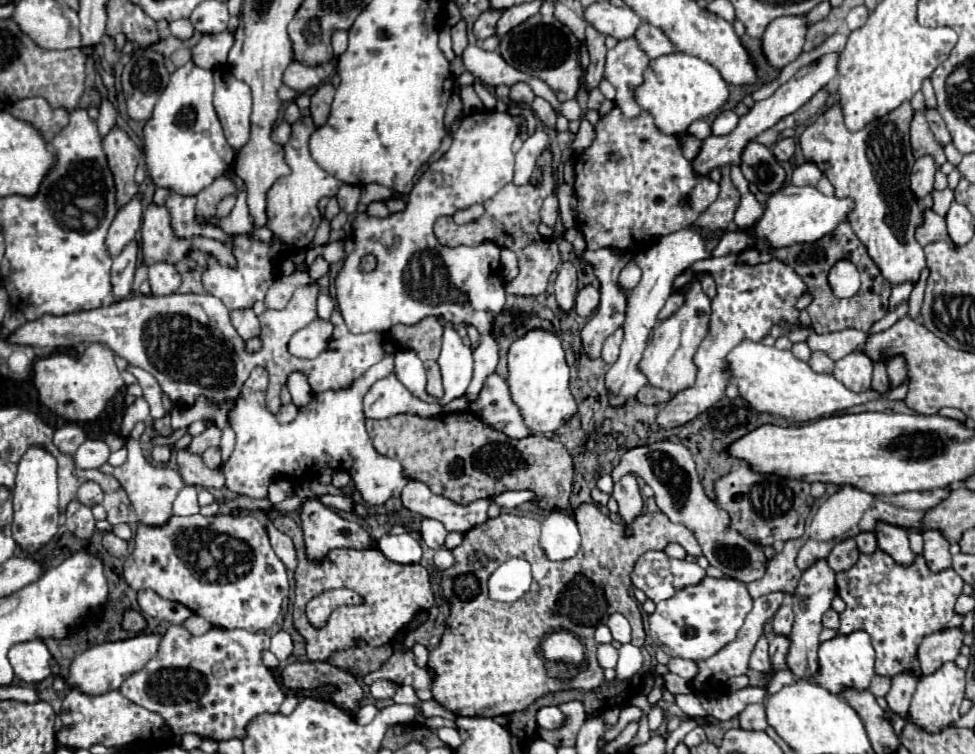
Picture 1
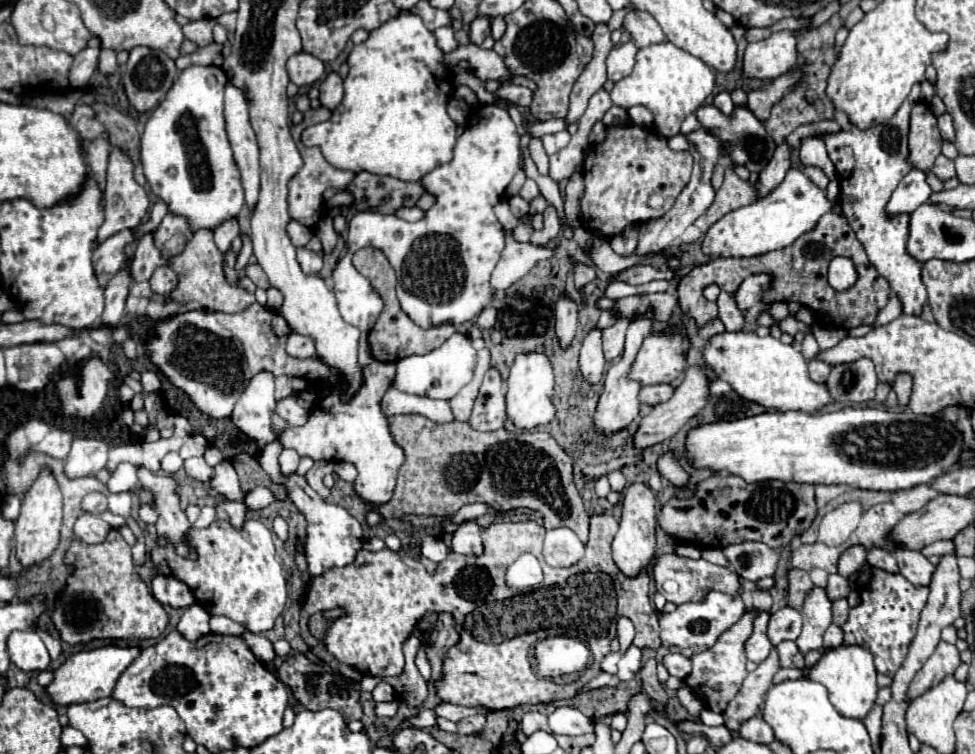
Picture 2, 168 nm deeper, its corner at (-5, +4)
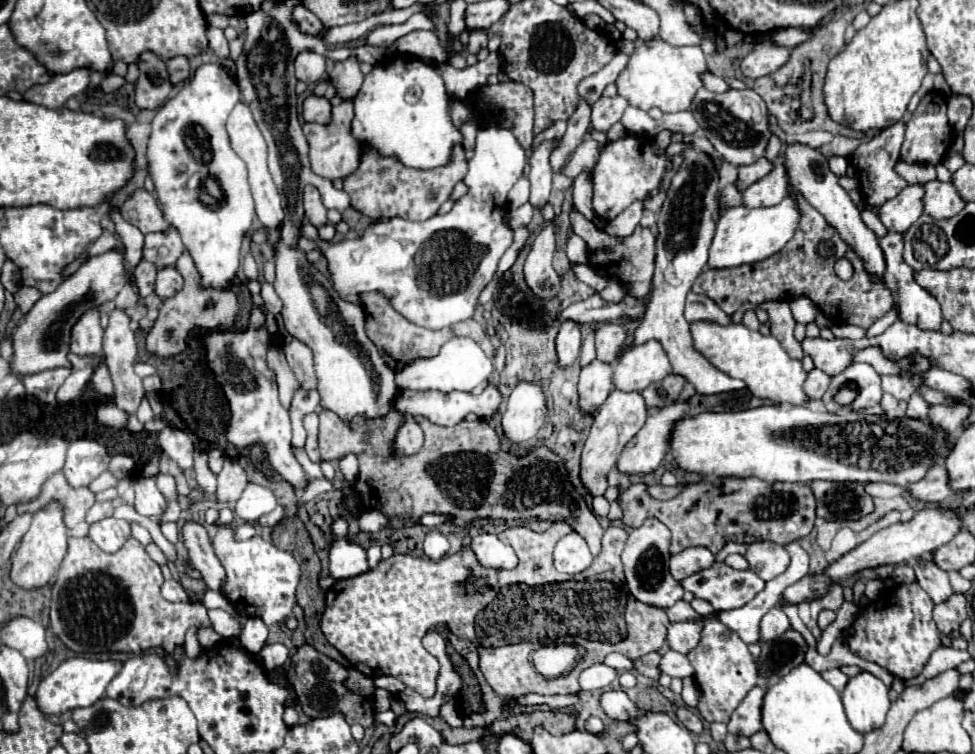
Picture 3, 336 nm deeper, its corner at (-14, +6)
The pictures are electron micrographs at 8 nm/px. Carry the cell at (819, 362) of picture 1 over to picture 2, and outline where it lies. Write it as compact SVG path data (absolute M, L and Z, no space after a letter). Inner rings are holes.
M814 359L814 361L810 361L810 365L808 365L808 371L810 371L810 377L812 377L814 381L818 381L818 383L824 383L824 381L828 379L830 371L832 371L832 365L830 365L830 363L826 363L826 361Z

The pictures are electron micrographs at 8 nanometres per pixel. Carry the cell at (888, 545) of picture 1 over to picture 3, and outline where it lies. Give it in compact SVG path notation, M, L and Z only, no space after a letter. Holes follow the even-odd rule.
M917 559L913 569L917 575L917 583L929 593L933 603L943 603L943 601L947 601L947 597L953 595L947 571L939 569L933 561Z

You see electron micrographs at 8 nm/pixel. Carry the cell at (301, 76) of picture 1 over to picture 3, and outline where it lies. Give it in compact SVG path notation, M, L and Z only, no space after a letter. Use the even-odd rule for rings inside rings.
M303 51L295 59L295 77L305 83L317 83L325 75L325 57L313 51Z

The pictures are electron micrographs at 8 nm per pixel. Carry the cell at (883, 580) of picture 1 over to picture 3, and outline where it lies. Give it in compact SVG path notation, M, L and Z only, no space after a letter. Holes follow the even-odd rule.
M903 583L891 587L883 591L883 595L873 603L873 609L859 613L851 627L851 633L847 633L849 639L845 635L845 641L849 643L853 655L881 665L893 677L917 677L929 661L931 653L941 647L939 629L933 621L931 611L933 601L923 589L919 589L917 583Z

